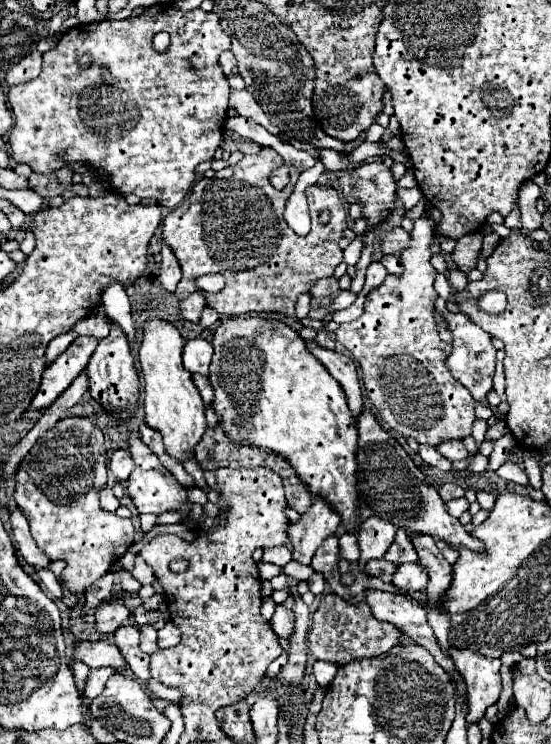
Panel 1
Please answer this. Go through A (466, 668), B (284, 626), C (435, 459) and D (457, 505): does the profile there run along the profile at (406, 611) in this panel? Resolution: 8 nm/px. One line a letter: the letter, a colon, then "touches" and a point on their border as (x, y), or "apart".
A: touches (452, 660)
B: apart
C: apart
D: apart

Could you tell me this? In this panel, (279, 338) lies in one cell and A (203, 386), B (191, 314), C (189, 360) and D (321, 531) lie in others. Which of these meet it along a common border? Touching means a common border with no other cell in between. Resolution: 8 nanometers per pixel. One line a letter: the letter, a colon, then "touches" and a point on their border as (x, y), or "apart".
A: touches (212, 389)
B: apart
C: touches (211, 358)
D: touches (331, 506)

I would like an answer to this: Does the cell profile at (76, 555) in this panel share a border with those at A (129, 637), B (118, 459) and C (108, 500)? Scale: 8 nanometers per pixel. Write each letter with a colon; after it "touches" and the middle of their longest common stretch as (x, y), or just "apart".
A: apart
B: touches (107, 461)
C: touches (99, 502)

